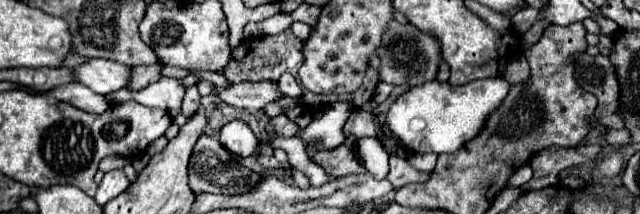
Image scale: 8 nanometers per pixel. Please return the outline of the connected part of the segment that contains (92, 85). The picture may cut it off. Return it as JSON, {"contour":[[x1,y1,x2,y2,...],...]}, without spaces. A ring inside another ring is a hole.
{"contour":[[88,59,86,63,74,67,72,75,76,83,86,85,94,93,108,95,112,91,124,89,124,85,128,83,130,67,108,59]]}

